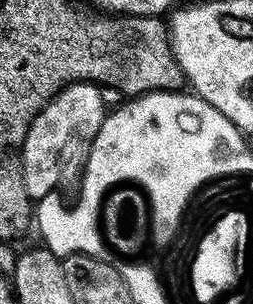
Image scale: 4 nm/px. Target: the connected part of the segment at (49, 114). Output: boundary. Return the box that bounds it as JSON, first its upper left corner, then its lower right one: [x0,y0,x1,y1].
[22,81,106,199]

